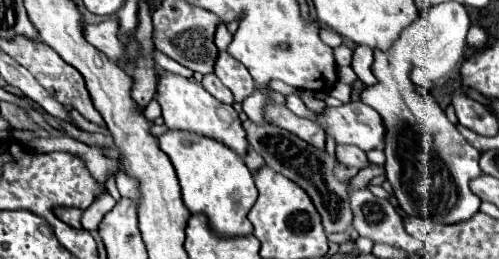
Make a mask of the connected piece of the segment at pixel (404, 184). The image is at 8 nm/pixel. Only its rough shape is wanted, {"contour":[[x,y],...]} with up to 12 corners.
{"contour":[[394,41],[362,103],[386,127],[386,179],[404,213],[468,221],[474,149],[416,91]]}

